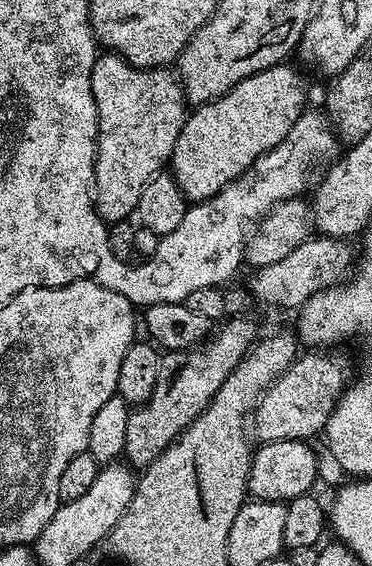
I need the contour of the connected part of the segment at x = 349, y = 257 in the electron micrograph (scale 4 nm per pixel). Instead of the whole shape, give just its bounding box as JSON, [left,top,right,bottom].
[248,235,356,309]

